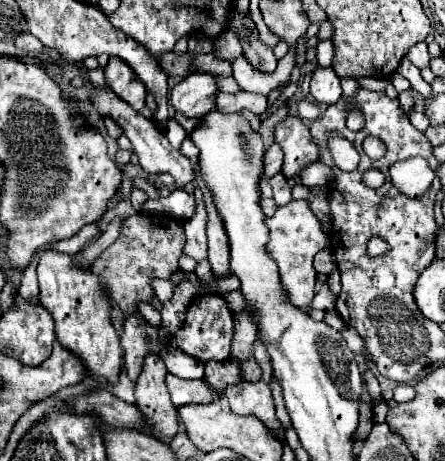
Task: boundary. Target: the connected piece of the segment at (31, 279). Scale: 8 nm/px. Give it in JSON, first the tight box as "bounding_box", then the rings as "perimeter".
{"bounding_box":[18,251,42,303],"perimeter":[[[38,251],[38,253],[32,257],[30,265],[26,267],[26,271],[24,271],[24,275],[22,275],[22,283],[20,283],[20,289],[18,289],[18,293],[20,293],[26,301],[30,301],[30,303],[38,303],[36,265],[38,265],[38,261],[40,261],[40,253],[42,253],[42,251]]]}

